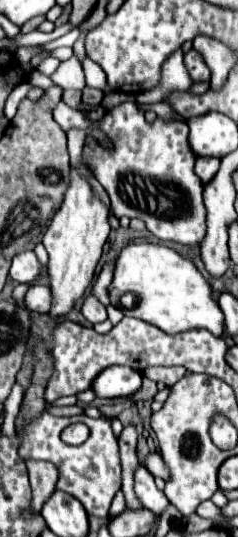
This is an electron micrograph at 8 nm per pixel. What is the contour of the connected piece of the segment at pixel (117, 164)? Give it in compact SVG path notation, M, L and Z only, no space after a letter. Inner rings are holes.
M63 100L57 102L57 106L53 108L53 116L55 122L67 132L69 128L81 128L85 130L87 142L85 142L85 156L91 160L91 168L95 172L95 178L99 180L99 184L107 190L109 198L111 198L111 210L117 218L141 218L147 224L147 230L157 236L159 240L171 240L177 244L185 244L185 246L201 246L203 238L205 238L205 206L203 206L203 182L197 178L193 166L197 156L193 154L191 146L189 146L189 128L185 122L181 120L173 120L173 122L165 122L161 118L157 118L153 124L145 122L145 110L137 104L137 102L123 102L119 106L115 106L113 110L109 110L105 114L105 118L99 122L101 130L113 140L113 150L105 150L103 146L99 146L93 136L91 136L91 124L89 120L75 108L67 106Z

